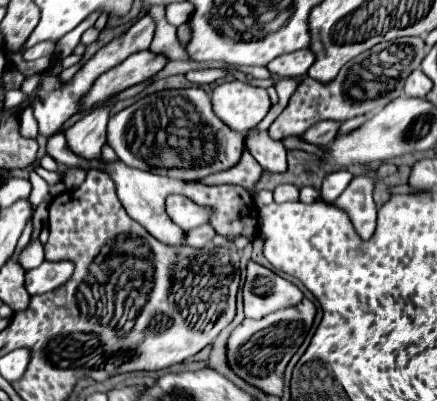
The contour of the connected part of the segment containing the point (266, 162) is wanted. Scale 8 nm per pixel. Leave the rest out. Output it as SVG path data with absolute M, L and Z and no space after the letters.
M249 132L245 140L247 148L253 152L253 158L269 172L285 172L287 168L287 150L281 142L269 138L267 132Z

